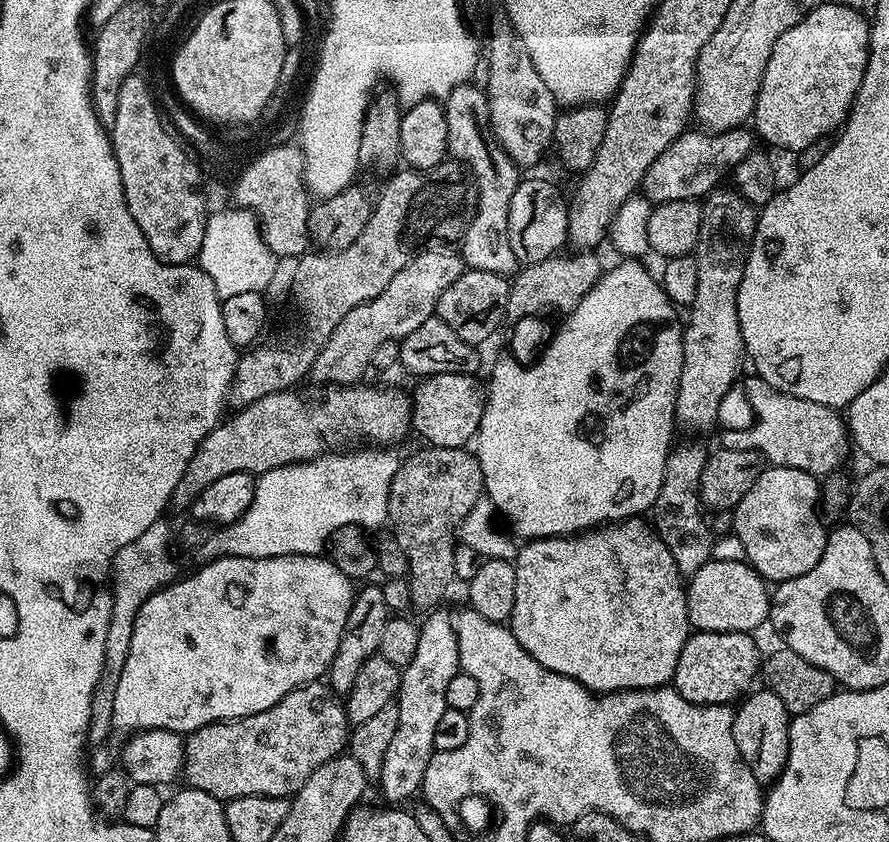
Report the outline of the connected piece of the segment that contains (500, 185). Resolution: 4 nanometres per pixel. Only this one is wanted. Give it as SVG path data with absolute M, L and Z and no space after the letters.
M469 82L467 84L459 84L454 90L450 90L450 94L443 101L444 113L446 114L446 142L448 143L448 156L451 157L453 161L459 162L464 165L465 169L470 173L471 179L474 181L474 187L476 190L476 212L472 216L472 221L468 223L468 228L464 232L464 238L462 243L459 245L458 252L459 255L463 257L463 263L467 265L468 268L477 268L478 270L486 270L490 274L498 274L505 278L511 277L513 273L517 271L518 261L514 250L510 246L510 234L508 233L508 219L510 218L510 198L514 198L514 190L520 184L522 179L522 172L515 161L512 159L509 153L504 152L500 145L497 144L496 140L493 139L493 134L491 126L489 124L489 110L488 110L488 100L485 96L485 89L478 86L475 88L475 83Z

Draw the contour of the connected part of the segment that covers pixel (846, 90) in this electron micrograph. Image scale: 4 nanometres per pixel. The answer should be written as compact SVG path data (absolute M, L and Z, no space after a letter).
M821 2L813 12L805 14L797 24L790 26L790 30L782 34L782 38L778 38L756 99L754 132L759 139L761 136L766 143L773 144L776 148L800 152L803 148L818 143L823 136L831 137L848 119L868 65L870 24L860 16L863 15L855 8L838 6L834 2Z

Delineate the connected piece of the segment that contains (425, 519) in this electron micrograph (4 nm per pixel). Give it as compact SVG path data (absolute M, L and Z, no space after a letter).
M424 446L421 452L414 453L409 460L405 459L394 474L387 523L408 559L406 581L413 609L436 610L443 605L440 603L448 587L457 579L454 554L458 536L452 533L452 512L466 514L483 492L482 466L467 447Z

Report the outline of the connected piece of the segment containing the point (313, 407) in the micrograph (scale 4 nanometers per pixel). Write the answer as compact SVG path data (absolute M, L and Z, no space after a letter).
M332 386L327 389L328 392L324 397L321 398L317 404L307 404L302 397L296 393L296 390L289 390L287 392L275 392L274 394L266 394L262 398L252 401L251 404L241 407L240 412L237 416L232 416L225 419L223 422L216 425L213 428L210 435L202 441L200 445L194 450L194 454L190 458L190 462L186 462L186 470L182 474L182 478L178 478L178 486L174 486L174 494L170 501L171 511L185 512L187 513L191 509L192 505L196 503L196 500L202 494L202 490L206 490L206 486L210 486L210 482L218 482L218 478L222 478L226 474L234 474L235 472L250 472L253 474L259 474L265 472L266 470L274 470L278 466L286 466L287 464L301 464L304 460L312 460L316 456L327 453L330 446L344 446L347 440L364 440L360 442L373 442L376 444L387 444L395 445L395 440L400 440L403 438L407 432L410 432L412 428L412 402L409 393L406 391L399 392L396 388L360 388L361 386Z

